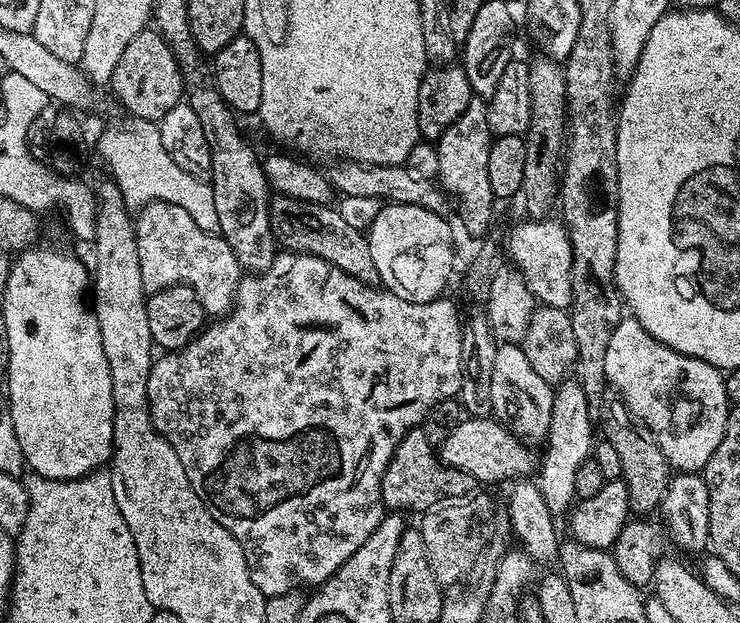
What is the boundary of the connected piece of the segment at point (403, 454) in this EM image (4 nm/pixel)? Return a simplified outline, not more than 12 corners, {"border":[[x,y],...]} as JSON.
{"border":[[423,427],[410,428],[382,474],[388,510],[437,507],[474,477],[445,468]]}

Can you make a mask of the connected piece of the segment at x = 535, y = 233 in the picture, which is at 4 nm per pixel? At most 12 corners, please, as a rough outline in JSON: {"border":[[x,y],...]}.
{"border":[[529,219],[506,256],[545,308],[572,306],[568,225]]}

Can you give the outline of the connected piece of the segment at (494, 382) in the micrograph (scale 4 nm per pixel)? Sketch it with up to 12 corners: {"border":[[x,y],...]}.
{"border":[[501,343],[492,416],[525,442],[550,430],[553,385]]}

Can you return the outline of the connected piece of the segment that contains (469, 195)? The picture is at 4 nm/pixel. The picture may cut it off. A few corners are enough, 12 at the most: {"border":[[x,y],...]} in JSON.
{"border":[[488,101],[435,141],[438,184],[472,232],[492,220]]}

